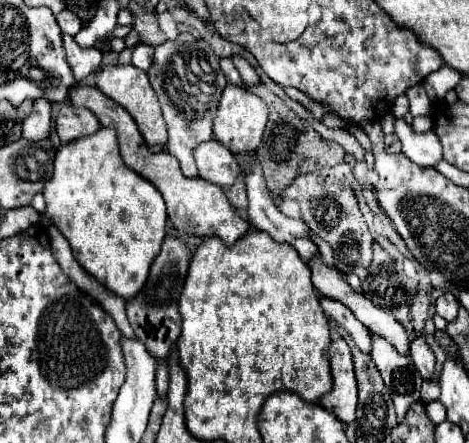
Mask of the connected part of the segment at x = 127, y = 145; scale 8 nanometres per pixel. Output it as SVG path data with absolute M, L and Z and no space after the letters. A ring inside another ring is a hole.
M72 87L70 89L70 101L76 107L86 107L90 109L102 127L114 127L118 133L118 143L120 143L120 155L124 159L124 163L136 171L138 175L142 175L144 179L148 179L150 183L156 185L156 189L162 193L166 207L168 207L168 219L172 221L172 225L186 235L192 237L204 237L204 235L218 235L224 245L234 245L242 235L254 231L254 227L242 219L238 215L238 211L232 207L232 203L228 201L226 193L200 177L184 177L178 161L174 157L170 157L170 153L150 153L146 147L146 141L142 139L142 135L138 133L138 127L134 123L134 119L130 117L130 113L120 107L118 103L114 103L110 97L106 97L100 89L96 87Z

